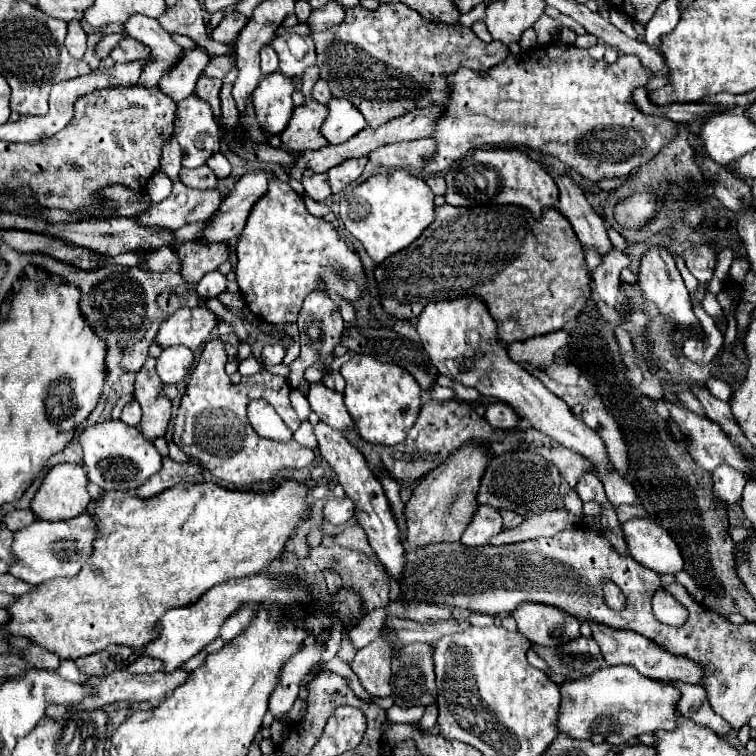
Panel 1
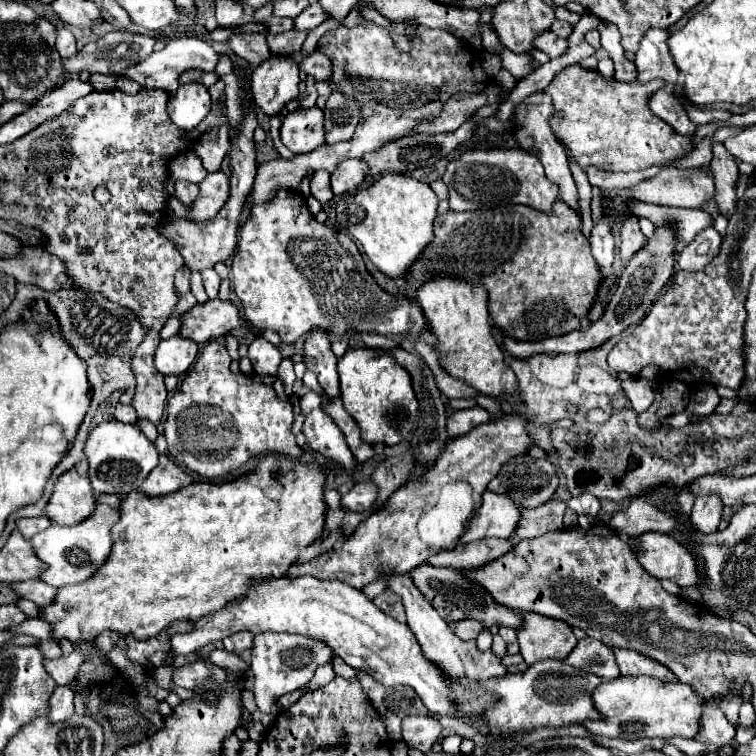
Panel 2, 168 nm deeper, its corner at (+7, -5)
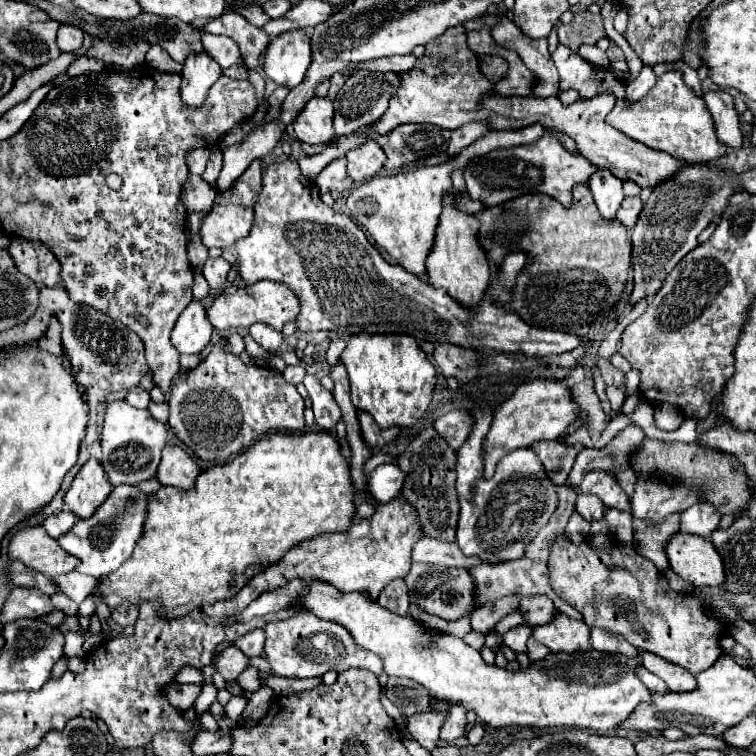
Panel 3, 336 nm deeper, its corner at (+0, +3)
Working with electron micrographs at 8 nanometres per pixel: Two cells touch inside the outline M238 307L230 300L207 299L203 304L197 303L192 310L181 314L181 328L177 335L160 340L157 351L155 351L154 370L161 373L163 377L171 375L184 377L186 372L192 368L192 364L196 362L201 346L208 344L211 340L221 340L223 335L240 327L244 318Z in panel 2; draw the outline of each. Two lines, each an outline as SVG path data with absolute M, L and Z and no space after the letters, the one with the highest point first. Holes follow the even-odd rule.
M219 298L197 303L192 310L181 314L181 328L177 335L200 346L211 340L221 340L223 335L242 324L244 318L238 307L230 300Z
M181 335L160 340L155 351L154 370L163 377L173 375L182 378L196 362L200 350L200 345Z

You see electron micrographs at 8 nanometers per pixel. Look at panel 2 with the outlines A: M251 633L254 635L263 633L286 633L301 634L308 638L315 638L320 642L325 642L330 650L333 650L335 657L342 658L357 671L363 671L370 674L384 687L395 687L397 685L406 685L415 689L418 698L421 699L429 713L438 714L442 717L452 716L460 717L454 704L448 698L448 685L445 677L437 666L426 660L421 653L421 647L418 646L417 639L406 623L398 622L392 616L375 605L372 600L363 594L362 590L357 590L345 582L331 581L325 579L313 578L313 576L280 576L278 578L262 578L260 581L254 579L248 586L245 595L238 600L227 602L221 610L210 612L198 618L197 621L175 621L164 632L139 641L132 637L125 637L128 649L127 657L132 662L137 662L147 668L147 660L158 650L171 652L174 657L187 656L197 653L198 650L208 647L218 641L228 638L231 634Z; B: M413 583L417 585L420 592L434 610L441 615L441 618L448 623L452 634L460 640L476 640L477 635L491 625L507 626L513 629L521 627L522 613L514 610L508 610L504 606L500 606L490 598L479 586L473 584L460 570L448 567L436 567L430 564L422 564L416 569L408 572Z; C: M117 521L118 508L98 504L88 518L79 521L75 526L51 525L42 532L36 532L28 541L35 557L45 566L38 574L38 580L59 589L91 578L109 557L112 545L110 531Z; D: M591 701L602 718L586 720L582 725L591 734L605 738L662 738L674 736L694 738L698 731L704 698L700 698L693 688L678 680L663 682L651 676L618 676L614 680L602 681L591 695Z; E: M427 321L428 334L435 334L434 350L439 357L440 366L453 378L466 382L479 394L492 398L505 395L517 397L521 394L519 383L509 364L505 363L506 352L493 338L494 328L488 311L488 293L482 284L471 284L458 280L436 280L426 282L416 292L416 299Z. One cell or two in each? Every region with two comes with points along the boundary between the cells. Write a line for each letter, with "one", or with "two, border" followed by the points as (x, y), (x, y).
A: two, border (192, 623), (189, 629), (176, 632), (169, 639), (169, 651)
B: two, border (448, 623), (472, 618), (480, 621), (486, 627)
C: one
D: one
E: one

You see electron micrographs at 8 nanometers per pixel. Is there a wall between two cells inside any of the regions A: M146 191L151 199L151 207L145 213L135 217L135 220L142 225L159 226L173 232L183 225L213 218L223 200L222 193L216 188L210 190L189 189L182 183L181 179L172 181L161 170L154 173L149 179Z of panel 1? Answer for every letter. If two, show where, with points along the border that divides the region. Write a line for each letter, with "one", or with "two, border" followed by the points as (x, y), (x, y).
A: two, border (173, 181), (169, 194), (159, 202), (151, 204)

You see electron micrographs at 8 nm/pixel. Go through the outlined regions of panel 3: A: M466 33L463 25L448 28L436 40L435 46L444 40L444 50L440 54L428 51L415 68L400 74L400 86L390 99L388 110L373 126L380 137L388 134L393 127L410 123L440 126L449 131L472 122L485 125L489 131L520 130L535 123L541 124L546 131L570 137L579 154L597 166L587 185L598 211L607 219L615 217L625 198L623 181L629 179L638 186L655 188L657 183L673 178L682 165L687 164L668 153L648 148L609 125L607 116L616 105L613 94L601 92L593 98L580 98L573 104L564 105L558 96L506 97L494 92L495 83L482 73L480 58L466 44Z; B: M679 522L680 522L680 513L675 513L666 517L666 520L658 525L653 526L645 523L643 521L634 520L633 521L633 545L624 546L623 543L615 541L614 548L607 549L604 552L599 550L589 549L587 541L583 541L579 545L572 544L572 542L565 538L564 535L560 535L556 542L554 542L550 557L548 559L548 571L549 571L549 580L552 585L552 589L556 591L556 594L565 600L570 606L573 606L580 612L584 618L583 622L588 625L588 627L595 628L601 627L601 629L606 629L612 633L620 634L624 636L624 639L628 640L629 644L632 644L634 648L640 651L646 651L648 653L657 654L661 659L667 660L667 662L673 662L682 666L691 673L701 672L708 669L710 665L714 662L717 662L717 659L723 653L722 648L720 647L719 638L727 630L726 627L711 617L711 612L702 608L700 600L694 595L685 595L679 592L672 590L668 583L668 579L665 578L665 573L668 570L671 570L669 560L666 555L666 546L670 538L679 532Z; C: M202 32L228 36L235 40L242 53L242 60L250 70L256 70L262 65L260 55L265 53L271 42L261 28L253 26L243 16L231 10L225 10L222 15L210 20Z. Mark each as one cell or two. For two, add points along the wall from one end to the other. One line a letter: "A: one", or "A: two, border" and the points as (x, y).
A: two, border (597, 167), (606, 166), (623, 180)
B: two, border (633, 545), (641, 555), (646, 557), (664, 574)
C: one

